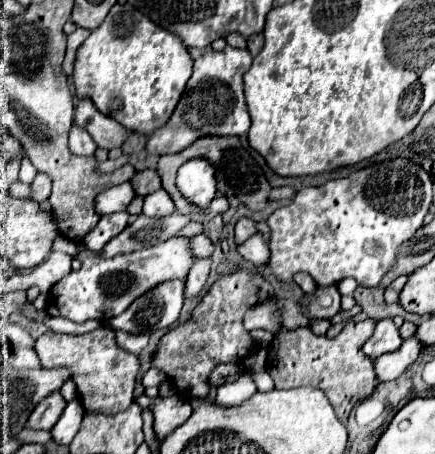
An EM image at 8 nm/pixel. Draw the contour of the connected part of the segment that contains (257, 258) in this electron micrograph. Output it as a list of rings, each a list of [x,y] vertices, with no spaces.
[[[255,234],[249,240],[245,240],[243,244],[239,244],[237,252],[239,252],[239,256],[243,260],[253,262],[257,266],[267,264],[267,260],[269,260],[269,248],[267,248],[267,244],[263,240],[263,234]]]

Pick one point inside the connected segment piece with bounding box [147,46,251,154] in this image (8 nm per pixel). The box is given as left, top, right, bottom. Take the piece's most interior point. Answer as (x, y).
(213, 104)

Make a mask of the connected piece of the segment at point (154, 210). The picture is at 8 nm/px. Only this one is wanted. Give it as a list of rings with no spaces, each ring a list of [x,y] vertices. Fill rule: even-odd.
[[[159,188],[157,192],[153,192],[145,198],[145,206],[143,206],[145,216],[167,216],[173,210],[175,210],[173,200],[163,188]]]

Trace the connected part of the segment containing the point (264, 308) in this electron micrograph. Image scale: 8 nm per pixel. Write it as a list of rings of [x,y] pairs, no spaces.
[[[267,302],[249,308],[247,314],[245,314],[245,318],[243,318],[245,328],[249,328],[249,330],[263,328],[263,330],[269,330],[269,332],[277,334],[277,322],[279,322],[279,318],[275,318],[275,316],[279,316],[279,314],[273,314],[273,310],[275,308],[271,304],[267,304]]]

